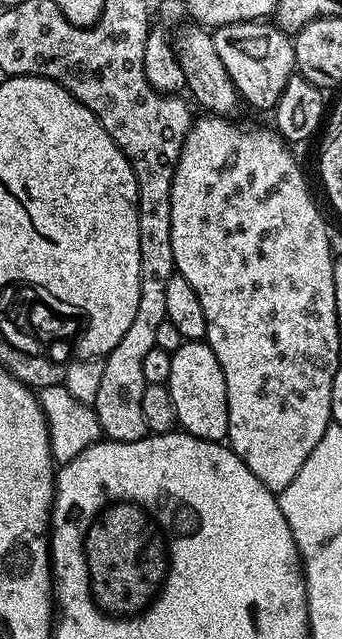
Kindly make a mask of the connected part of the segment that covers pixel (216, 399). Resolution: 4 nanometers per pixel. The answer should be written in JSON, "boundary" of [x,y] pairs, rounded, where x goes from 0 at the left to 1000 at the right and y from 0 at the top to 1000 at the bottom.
{"boundary":[[[538,532],[535,540],[500,554],[500,584],[488,588],[488,610],[500,613],[512,657],[544,676],[602,690],[649,692],[664,681],[664,628],[658,590],[635,559],[591,532]]]}

